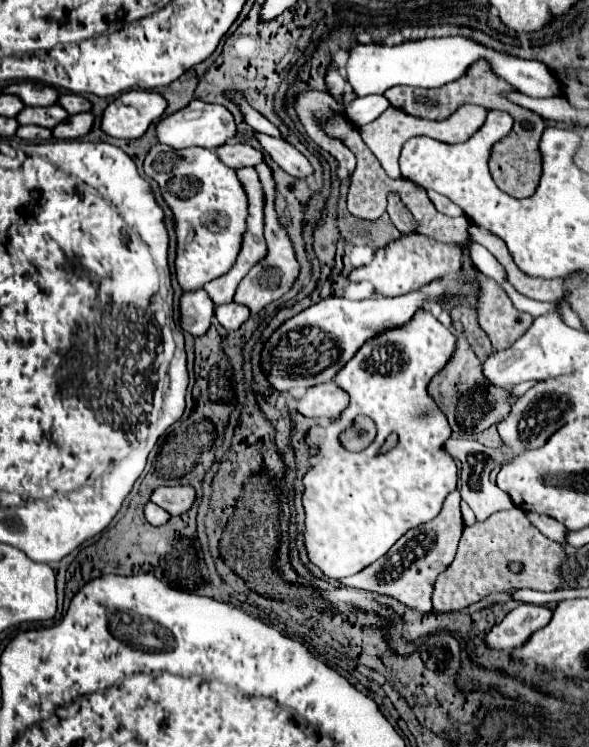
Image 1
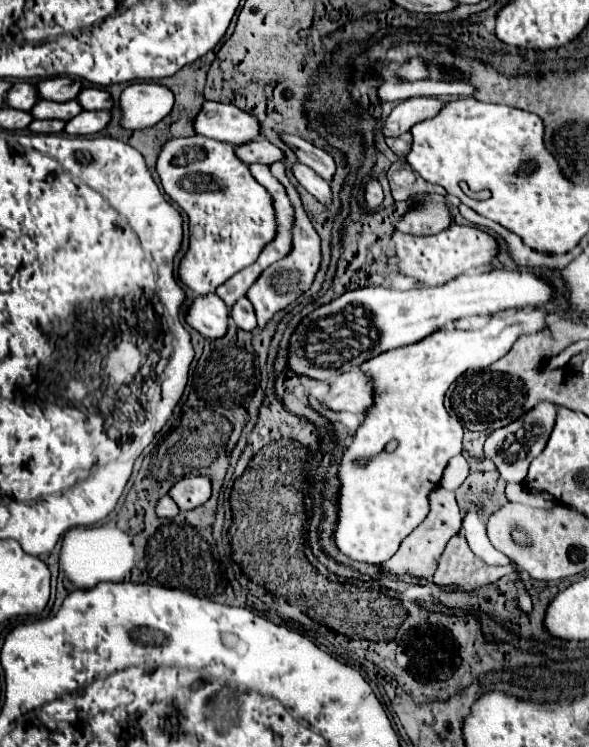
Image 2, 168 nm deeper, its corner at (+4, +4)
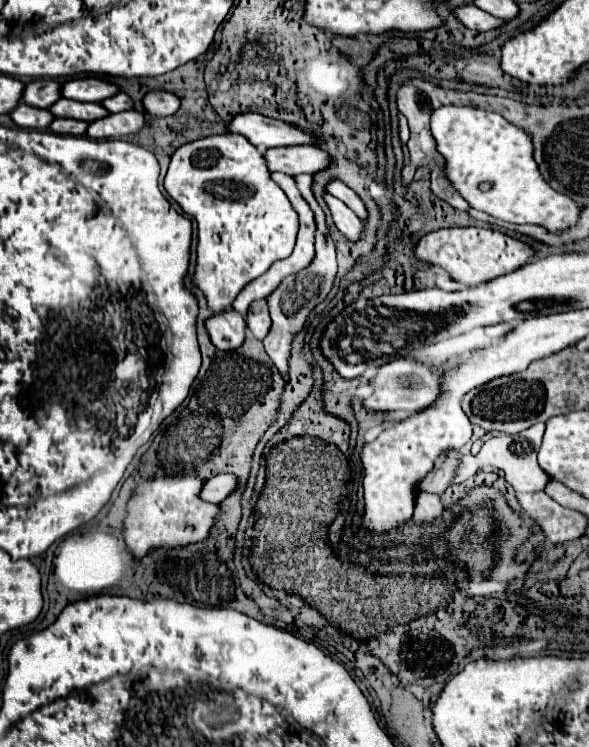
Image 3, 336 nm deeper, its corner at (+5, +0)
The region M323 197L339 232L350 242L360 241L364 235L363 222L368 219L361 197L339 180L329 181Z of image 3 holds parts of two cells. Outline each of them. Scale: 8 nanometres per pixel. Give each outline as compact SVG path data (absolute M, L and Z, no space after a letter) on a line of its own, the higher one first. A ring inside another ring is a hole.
M329 181L326 192L340 199L342 203L345 203L346 207L349 207L349 209L352 209L352 211L356 213L360 221L364 222L368 219L368 211L361 197L357 195L353 189L344 185L342 181Z
M325 192L323 197L336 225L335 227L338 228L339 232L350 242L360 241L364 235L363 221L360 221L356 213L346 207L345 203L342 203L337 197L328 192Z

